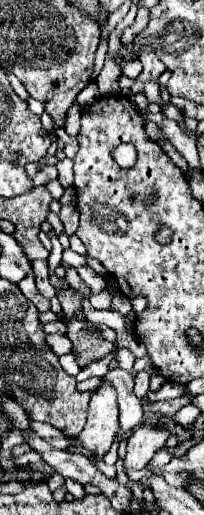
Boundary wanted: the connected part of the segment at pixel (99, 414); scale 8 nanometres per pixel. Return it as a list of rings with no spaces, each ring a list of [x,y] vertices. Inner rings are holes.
[[[105,379],[93,391],[89,401],[87,425],[81,435],[75,439],[75,447],[85,447],[99,459],[111,449],[119,429],[119,409],[117,409],[117,391]]]

